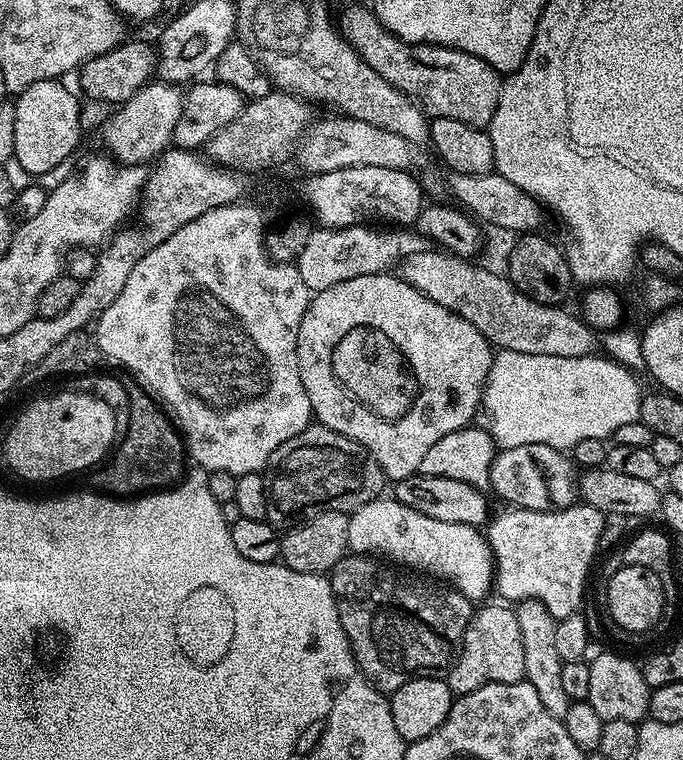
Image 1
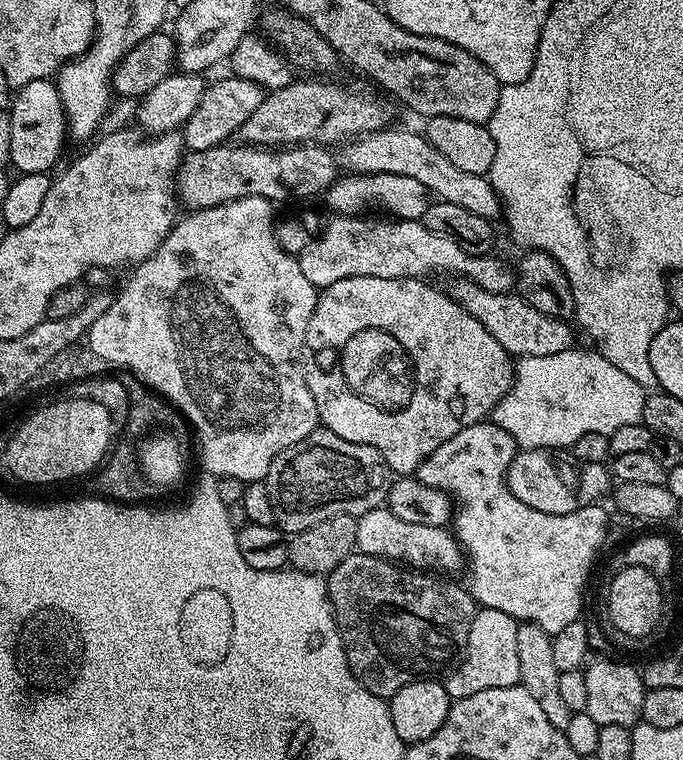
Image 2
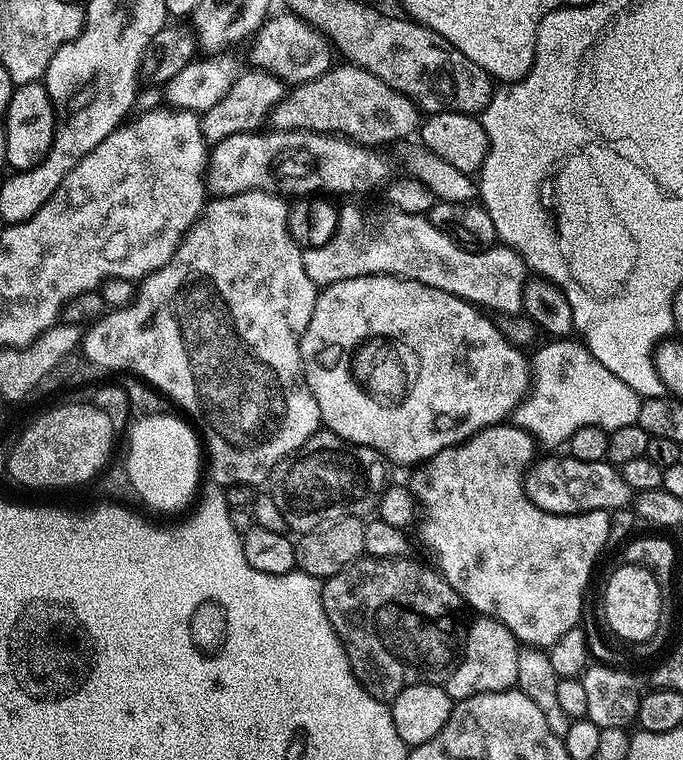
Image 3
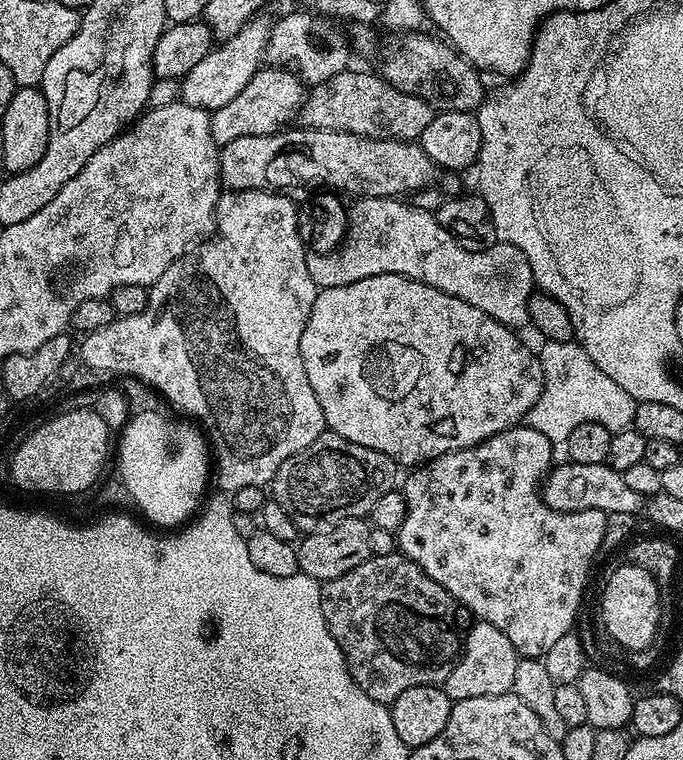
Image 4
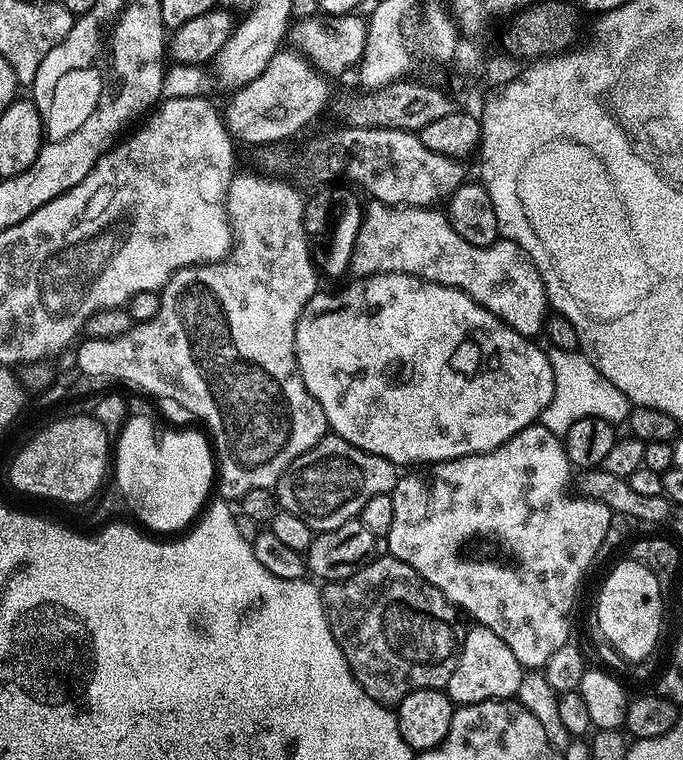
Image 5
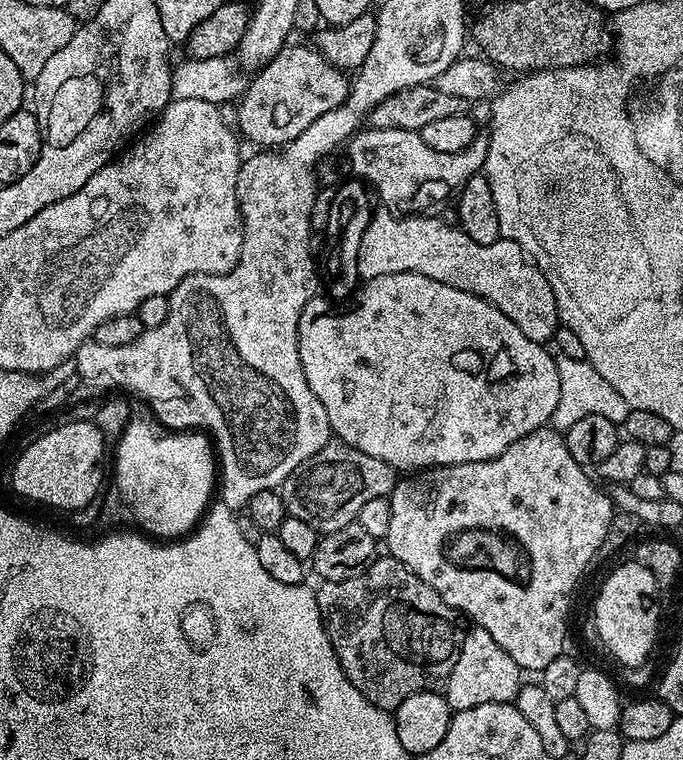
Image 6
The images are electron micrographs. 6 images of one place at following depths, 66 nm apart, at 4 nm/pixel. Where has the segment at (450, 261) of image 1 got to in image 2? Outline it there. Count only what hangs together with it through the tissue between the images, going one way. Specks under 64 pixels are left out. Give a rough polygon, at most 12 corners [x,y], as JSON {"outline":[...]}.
{"outline":[[456,278],[462,306],[509,356],[573,347],[568,320],[538,314],[519,294]]}

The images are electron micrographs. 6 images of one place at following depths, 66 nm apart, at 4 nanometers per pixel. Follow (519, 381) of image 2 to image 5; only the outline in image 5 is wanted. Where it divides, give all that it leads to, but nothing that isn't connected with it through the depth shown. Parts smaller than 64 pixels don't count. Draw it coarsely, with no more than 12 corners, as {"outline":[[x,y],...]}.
{"outline":[[552,348],[554,398],[542,423],[627,421],[630,401],[583,352]]}

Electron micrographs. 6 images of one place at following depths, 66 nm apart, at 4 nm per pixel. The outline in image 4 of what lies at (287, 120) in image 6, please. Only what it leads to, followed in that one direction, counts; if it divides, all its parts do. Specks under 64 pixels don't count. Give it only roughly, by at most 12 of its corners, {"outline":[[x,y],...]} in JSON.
{"outline":[[261,67],[211,113],[217,145],[279,132],[299,113],[304,81]]}

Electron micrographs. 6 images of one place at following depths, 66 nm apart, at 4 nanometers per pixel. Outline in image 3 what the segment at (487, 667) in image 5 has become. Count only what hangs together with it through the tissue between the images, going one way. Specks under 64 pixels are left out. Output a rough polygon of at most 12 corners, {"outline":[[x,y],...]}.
{"outline":[[501,620],[467,625],[442,687],[453,702],[506,692],[522,644]]}

